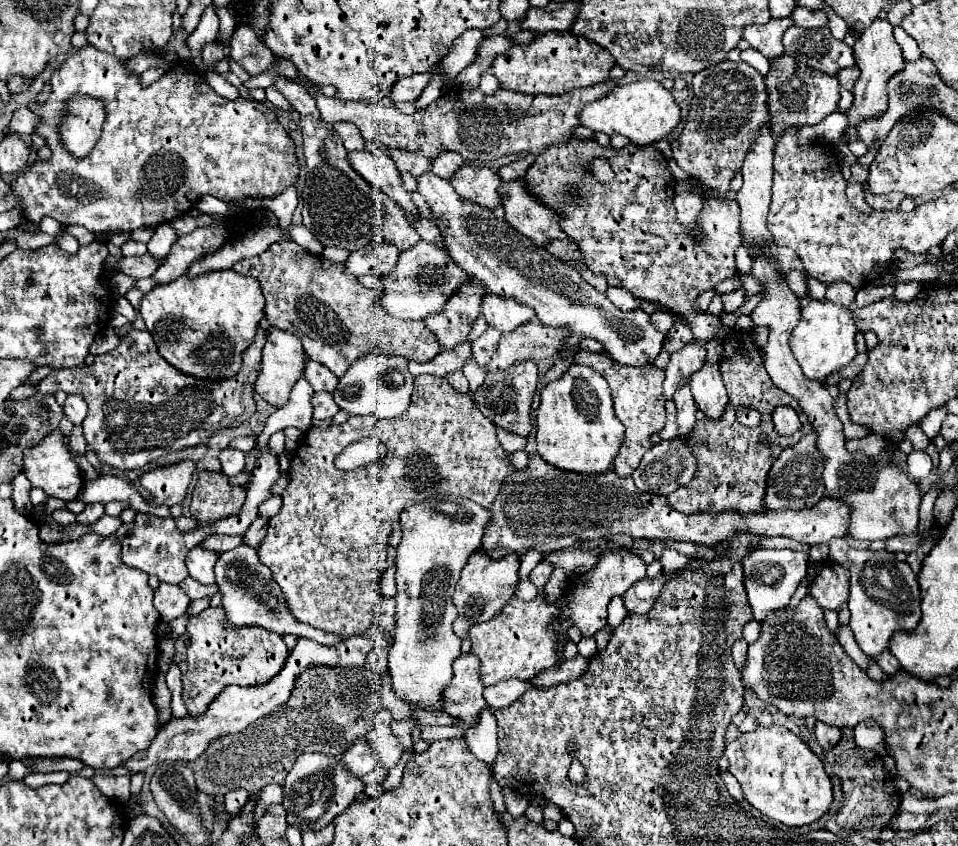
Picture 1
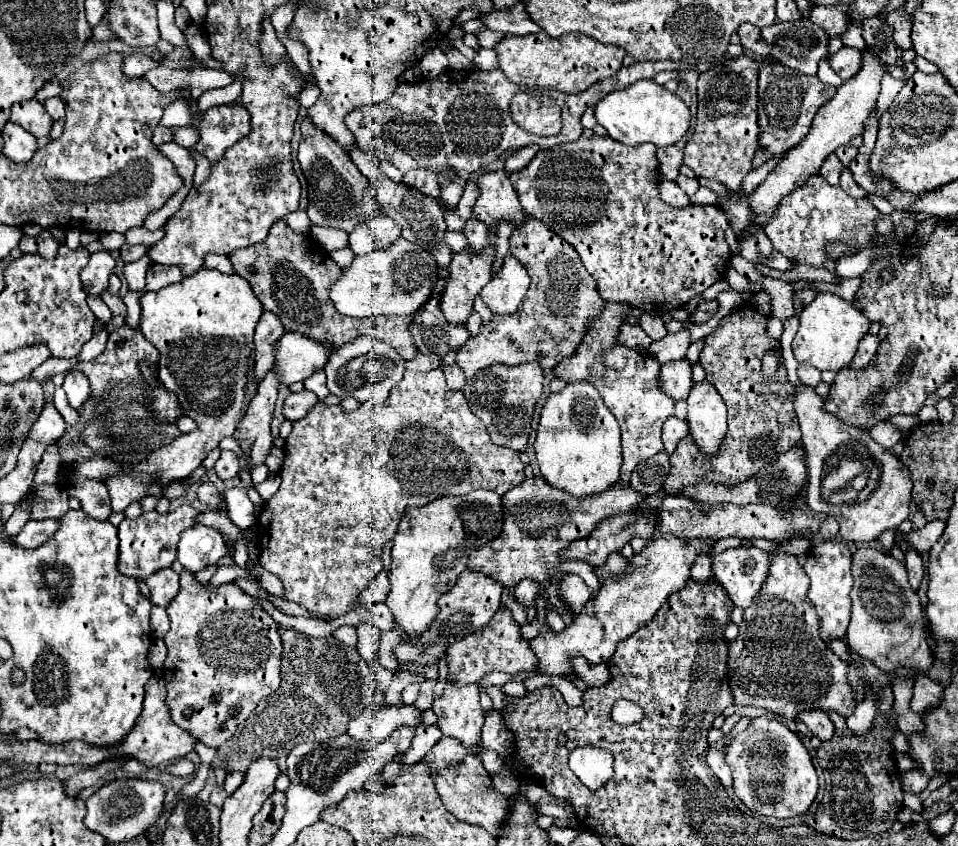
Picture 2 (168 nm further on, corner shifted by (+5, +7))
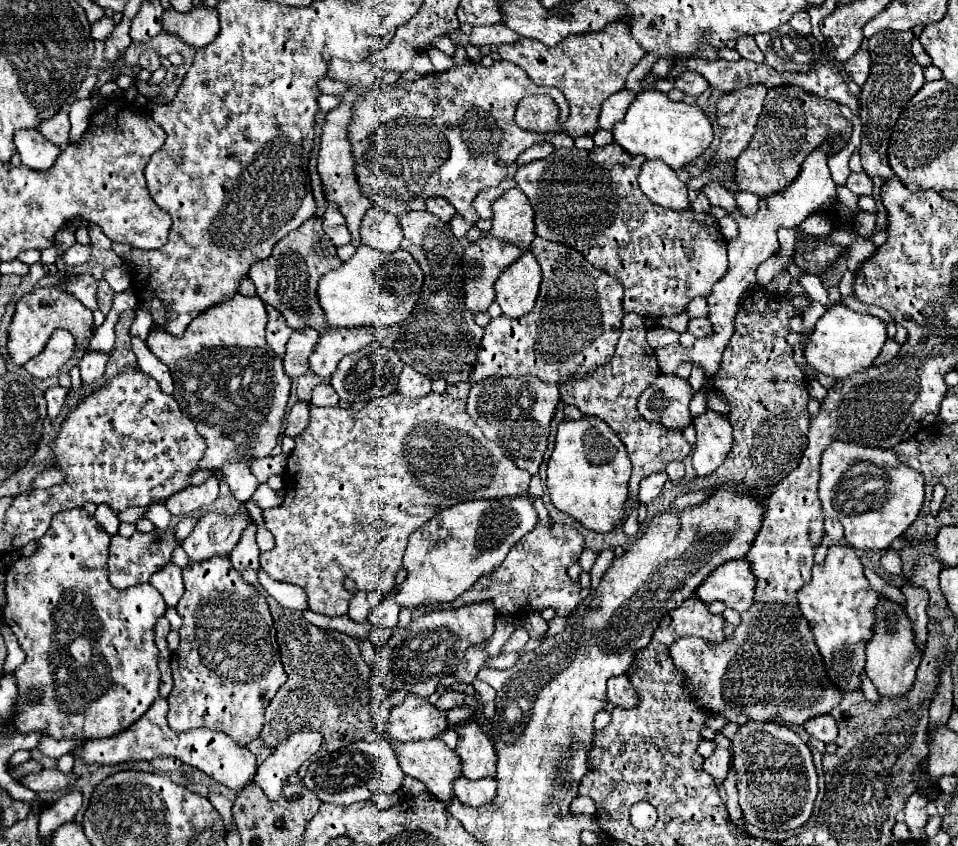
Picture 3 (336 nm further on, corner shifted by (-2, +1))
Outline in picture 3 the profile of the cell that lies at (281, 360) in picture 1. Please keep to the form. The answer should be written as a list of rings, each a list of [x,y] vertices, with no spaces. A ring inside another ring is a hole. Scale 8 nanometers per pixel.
[[[360,326],[360,328],[332,328],[320,336],[316,352],[312,352],[310,370],[322,378],[330,378],[338,362],[362,350],[364,346],[376,342],[378,326]]]

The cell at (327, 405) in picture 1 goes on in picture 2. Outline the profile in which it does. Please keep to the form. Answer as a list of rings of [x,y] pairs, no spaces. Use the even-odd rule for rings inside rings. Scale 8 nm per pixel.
[[[301,390],[297,394],[289,394],[285,398],[285,404],[283,404],[283,414],[285,414],[285,418],[289,418],[293,422],[301,420],[301,418],[305,418],[309,414],[309,410],[317,402],[319,402],[319,398],[309,390]]]

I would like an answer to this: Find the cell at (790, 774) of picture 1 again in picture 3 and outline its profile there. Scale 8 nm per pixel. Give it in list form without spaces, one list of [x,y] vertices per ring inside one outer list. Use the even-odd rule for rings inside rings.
[[[748,720],[736,732],[732,742],[732,768],[738,774],[738,796],[744,820],[762,830],[796,830],[812,814],[818,794],[818,776],[812,762],[812,752],[784,724]]]

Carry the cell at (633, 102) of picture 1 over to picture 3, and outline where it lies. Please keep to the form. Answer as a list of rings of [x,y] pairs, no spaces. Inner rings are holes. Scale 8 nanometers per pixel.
[[[644,90],[636,96],[632,106],[626,112],[626,118],[612,128],[614,140],[632,156],[644,156],[646,160],[662,160],[672,170],[680,170],[682,166],[700,158],[714,140],[714,128],[704,114],[704,110],[696,104],[672,102],[666,94],[658,90]]]

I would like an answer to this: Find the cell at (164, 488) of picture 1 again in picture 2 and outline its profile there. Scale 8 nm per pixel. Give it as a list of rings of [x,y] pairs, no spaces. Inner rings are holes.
[[[201,268],[193,276],[183,278],[177,284],[169,284],[157,292],[145,292],[141,298],[141,332],[143,336],[161,352],[159,362],[159,380],[173,390],[181,398],[181,406],[185,410],[185,416],[191,416],[199,428],[195,432],[183,434],[175,438],[169,448],[161,448],[161,452],[151,452],[145,460],[131,464],[119,464],[100,455],[90,459],[77,459],[71,463],[72,481],[84,479],[98,479],[115,474],[151,474],[155,476],[163,486],[169,486],[173,482],[179,482],[187,478],[203,460],[205,456],[219,446],[219,442],[225,436],[231,436],[237,422],[241,420],[243,408],[249,404],[251,396],[257,392],[251,368],[253,368],[253,334],[255,326],[259,322],[259,316],[263,312],[261,302],[253,294],[249,282],[239,274],[223,274],[219,270]]]

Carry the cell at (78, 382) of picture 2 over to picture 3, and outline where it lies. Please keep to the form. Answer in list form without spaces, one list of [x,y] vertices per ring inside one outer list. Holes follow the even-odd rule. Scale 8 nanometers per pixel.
[[[94,350],[94,352],[86,352],[78,364],[80,368],[80,374],[82,374],[82,380],[86,384],[92,384],[94,380],[102,378],[104,374],[104,368],[106,368],[106,362],[108,362],[108,354],[106,352],[100,352],[100,350]]]

